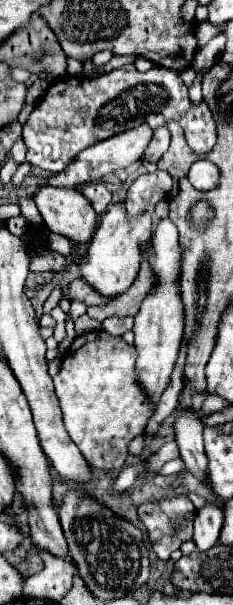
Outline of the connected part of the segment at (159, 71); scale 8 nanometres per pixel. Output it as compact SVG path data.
M133 64L99 76L97 80L71 76L55 82L31 112L23 126L23 142L27 146L27 162L47 170L61 172L81 150L121 134L125 130L147 124L149 128L165 126L167 120L181 122L185 138L195 152L209 152L215 146L217 132L211 110L205 102L191 106L187 86L173 70L153 66L149 72L137 72Z

